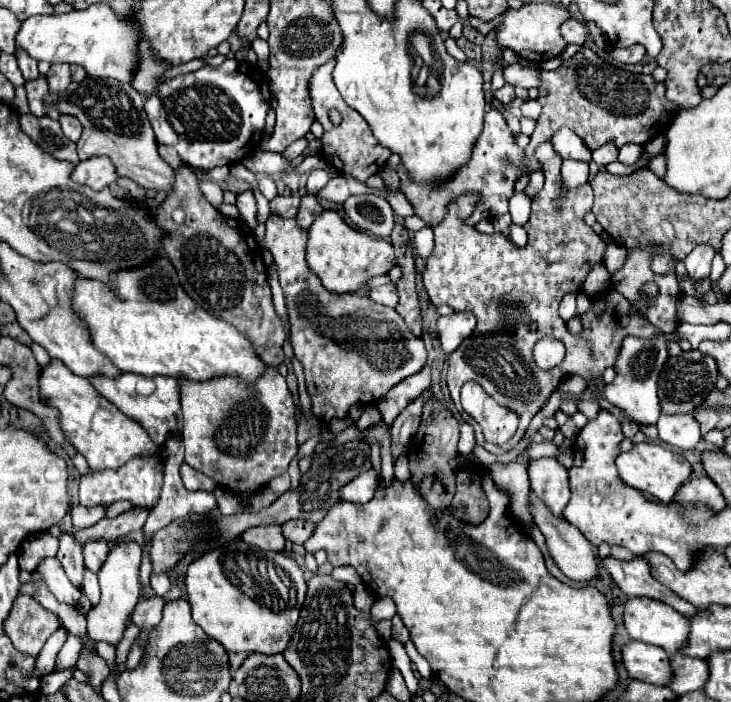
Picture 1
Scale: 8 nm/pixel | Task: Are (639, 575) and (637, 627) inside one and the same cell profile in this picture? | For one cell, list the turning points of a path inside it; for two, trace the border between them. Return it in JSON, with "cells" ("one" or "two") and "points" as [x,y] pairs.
{"cells":"two","points":[[629,598],[647,597],[648,599],[661,601],[689,618]]}

